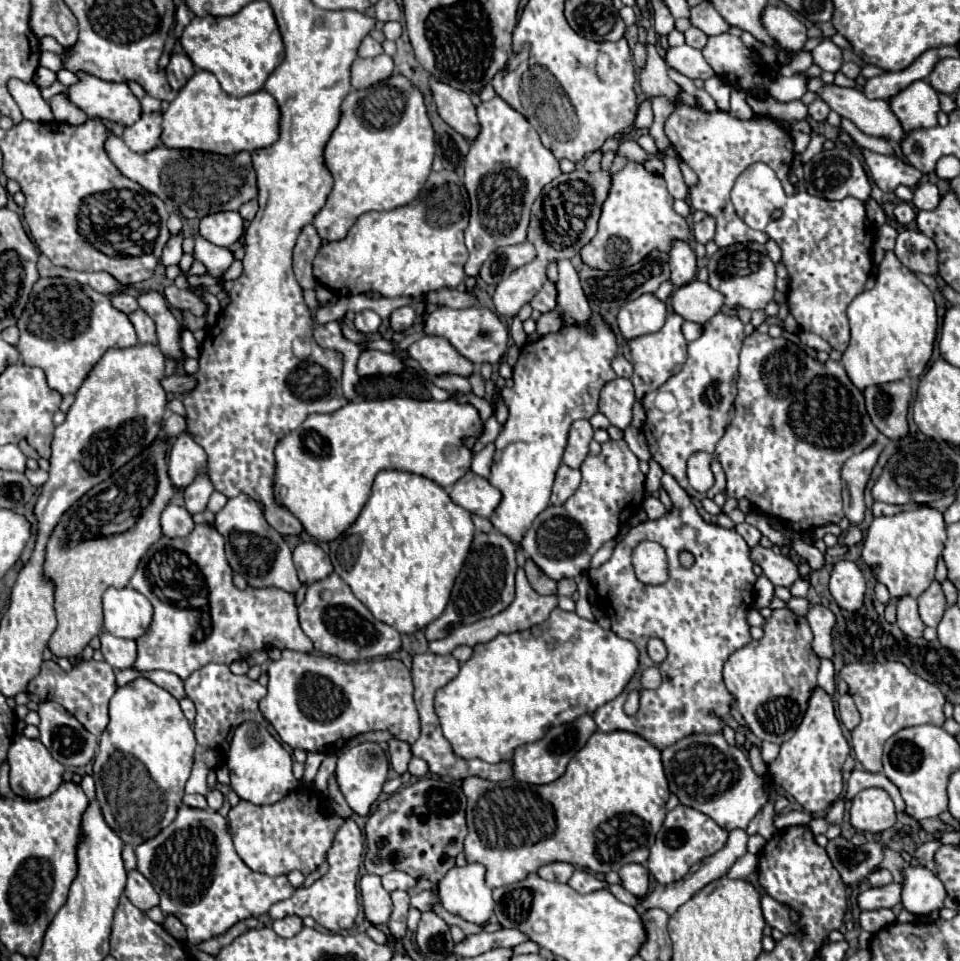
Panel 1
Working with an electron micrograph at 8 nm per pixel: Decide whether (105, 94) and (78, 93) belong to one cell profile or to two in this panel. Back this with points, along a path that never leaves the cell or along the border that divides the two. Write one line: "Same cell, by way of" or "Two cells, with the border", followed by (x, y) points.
Same cell, by way of (102, 87)

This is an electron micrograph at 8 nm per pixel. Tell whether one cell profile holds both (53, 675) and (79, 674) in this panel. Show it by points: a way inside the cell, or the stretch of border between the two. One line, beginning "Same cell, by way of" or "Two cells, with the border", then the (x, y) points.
Same cell, by way of (68, 682)

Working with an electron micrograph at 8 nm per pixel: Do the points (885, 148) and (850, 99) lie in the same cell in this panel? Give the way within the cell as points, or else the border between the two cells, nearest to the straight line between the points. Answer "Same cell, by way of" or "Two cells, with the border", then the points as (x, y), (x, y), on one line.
Two cells, with the border (842, 117), (851, 120), (863, 134), (888, 140)

